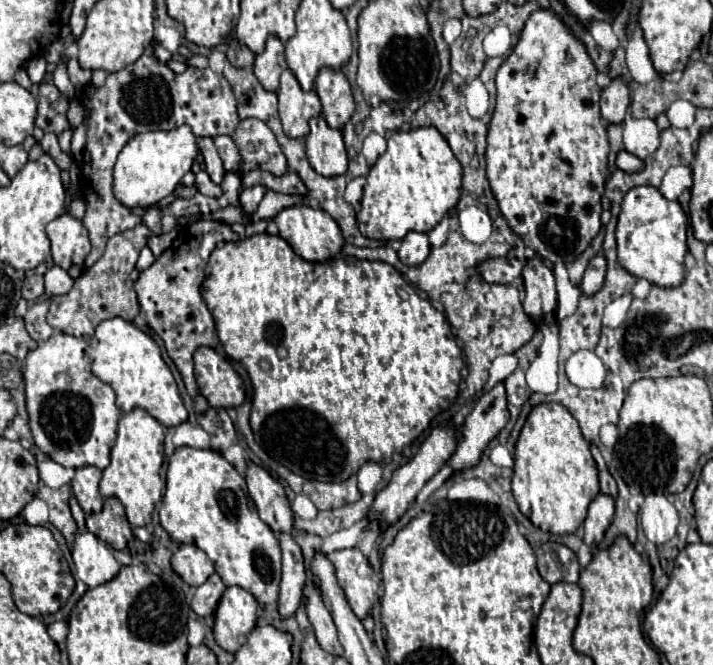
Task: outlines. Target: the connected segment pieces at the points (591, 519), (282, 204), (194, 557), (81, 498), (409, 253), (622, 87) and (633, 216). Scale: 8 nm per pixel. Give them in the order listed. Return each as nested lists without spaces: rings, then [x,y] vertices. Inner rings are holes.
[[[598,494],[588,508],[588,518],[584,522],[584,544],[590,548],[604,540],[604,532],[614,516],[614,498]]]
[[[268,190],[266,192],[266,198],[260,202],[256,214],[252,214],[252,220],[258,222],[258,220],[264,220],[264,218],[274,218],[280,210],[288,208],[288,206],[294,206],[296,202],[300,200],[300,196],[286,196],[286,194],[278,194],[278,192],[272,192]]]
[[[182,544],[172,554],[172,568],[190,586],[204,584],[208,576],[214,572],[212,560],[194,544],[188,544],[188,546]]]
[[[84,466],[76,470],[76,476],[72,478],[72,492],[78,500],[78,504],[82,506],[82,510],[86,514],[92,512],[100,512],[102,510],[102,494],[98,492],[98,484],[100,484],[102,472],[94,466]]]
[[[408,232],[402,238],[402,246],[398,250],[398,258],[402,264],[420,266],[420,262],[424,262],[424,258],[428,258],[428,254],[430,254],[430,242],[428,242],[426,234]]]
[[[614,78],[612,84],[602,90],[602,98],[600,98],[602,120],[606,124],[622,124],[628,106],[630,106],[628,86],[622,78]]]
[[[634,186],[622,200],[622,210],[616,226],[618,262],[634,276],[646,278],[650,284],[668,288],[680,286],[684,280],[684,256],[688,218],[678,202],[670,202],[660,196],[658,188]]]

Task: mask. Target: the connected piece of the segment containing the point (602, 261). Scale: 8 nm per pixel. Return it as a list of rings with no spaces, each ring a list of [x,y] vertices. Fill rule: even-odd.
[[[602,254],[594,256],[586,268],[586,274],[584,274],[584,280],[580,284],[580,290],[584,294],[594,294],[602,288],[604,284],[604,276],[606,276],[606,258]]]

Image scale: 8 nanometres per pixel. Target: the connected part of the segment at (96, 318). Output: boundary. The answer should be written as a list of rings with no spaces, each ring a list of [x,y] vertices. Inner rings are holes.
[[[144,224],[136,226],[134,230],[126,230],[122,234],[112,236],[108,240],[108,246],[106,246],[106,252],[102,254],[102,258],[94,266],[90,266],[82,276],[78,276],[74,280],[72,290],[64,296],[54,296],[52,298],[50,312],[48,312],[48,324],[58,328],[64,334],[92,336],[96,326],[102,320],[120,316],[120,318],[132,322],[138,316],[140,308],[138,308],[136,292],[132,288],[130,272],[134,270],[138,254],[146,246],[150,236],[154,236],[154,234]]]

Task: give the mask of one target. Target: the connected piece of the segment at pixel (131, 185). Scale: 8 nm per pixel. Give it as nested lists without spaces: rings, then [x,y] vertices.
[[[180,126],[168,132],[136,134],[122,148],[114,164],[114,196],[126,208],[156,206],[162,198],[172,194],[180,178],[186,172],[190,172],[196,154],[198,154],[196,136],[188,126]]]

